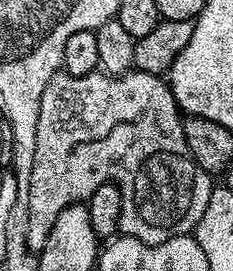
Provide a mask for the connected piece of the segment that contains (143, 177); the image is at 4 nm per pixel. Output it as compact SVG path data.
M63 71L56 74L50 83L46 83L46 91L42 91L42 103L38 107L38 143L34 151L34 171L30 171L30 215L28 225L22 229L24 242L29 250L39 251L46 247L46 239L50 235L50 227L66 211L66 207L77 203L87 202L98 187L109 183L117 185L122 191L122 215L120 216L120 233L125 237L142 239L142 243L157 245L166 243L166 239L171 237L186 237L195 230L198 219L202 219L202 211L206 211L206 203L210 203L210 195L214 188L213 178L190 155L190 147L186 147L186 135L184 134L184 123L182 120L182 110L176 104L172 90L168 87L168 82L163 76L154 73L141 73L139 71L129 71L121 73L119 77L112 77L103 71L97 71L90 75L75 77Z

